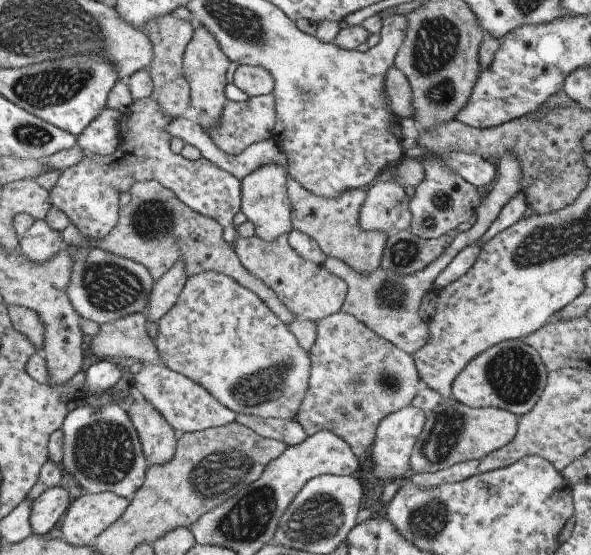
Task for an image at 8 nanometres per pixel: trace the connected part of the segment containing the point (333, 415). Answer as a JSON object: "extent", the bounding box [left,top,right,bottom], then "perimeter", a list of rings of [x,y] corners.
{"extent":[293,310,420,466],"perimeter":[[[340,310],[315,322],[316,339],[306,351],[310,358],[307,390],[293,418],[307,437],[323,429],[339,436],[349,445],[360,466],[366,460],[378,422],[393,411],[409,405],[416,395],[420,380],[414,360],[410,354]]]}

